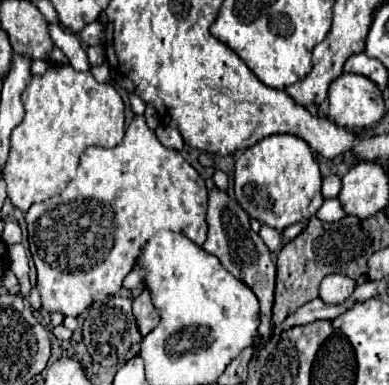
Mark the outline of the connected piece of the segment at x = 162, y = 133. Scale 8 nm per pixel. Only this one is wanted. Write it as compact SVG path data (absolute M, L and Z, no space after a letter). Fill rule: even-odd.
M157 126L155 130L159 142L165 146L165 148L171 148L171 150L181 150L183 148L183 138L179 134L177 128L171 128L171 126Z

